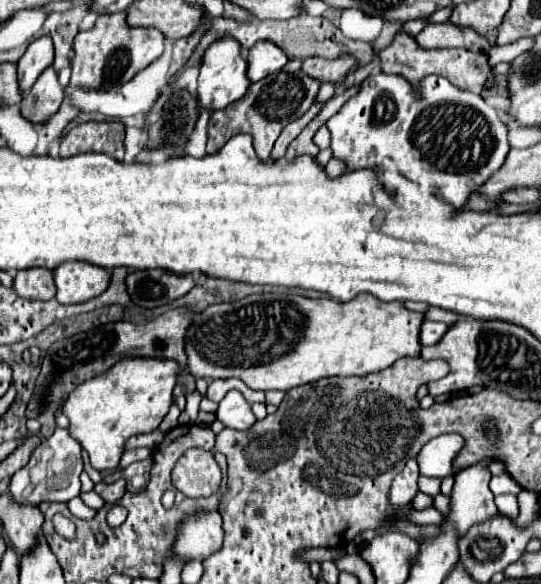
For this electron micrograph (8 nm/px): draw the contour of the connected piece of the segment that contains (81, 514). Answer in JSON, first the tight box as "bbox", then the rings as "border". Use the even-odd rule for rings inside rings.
{"bbox":[68,497,96,519],"border":[[[74,497],[72,501],[68,501],[68,507],[70,507],[72,515],[78,519],[92,519],[96,515],[96,509],[90,509],[88,505],[84,505],[84,501],[80,497]]]}

